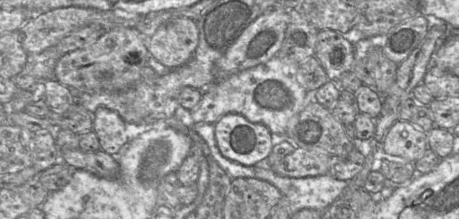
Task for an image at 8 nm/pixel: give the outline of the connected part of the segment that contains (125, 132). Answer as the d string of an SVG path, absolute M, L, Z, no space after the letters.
M104 107L93 114L93 130L96 133L102 151L116 156L122 146L138 135L136 126L129 126L118 113Z

